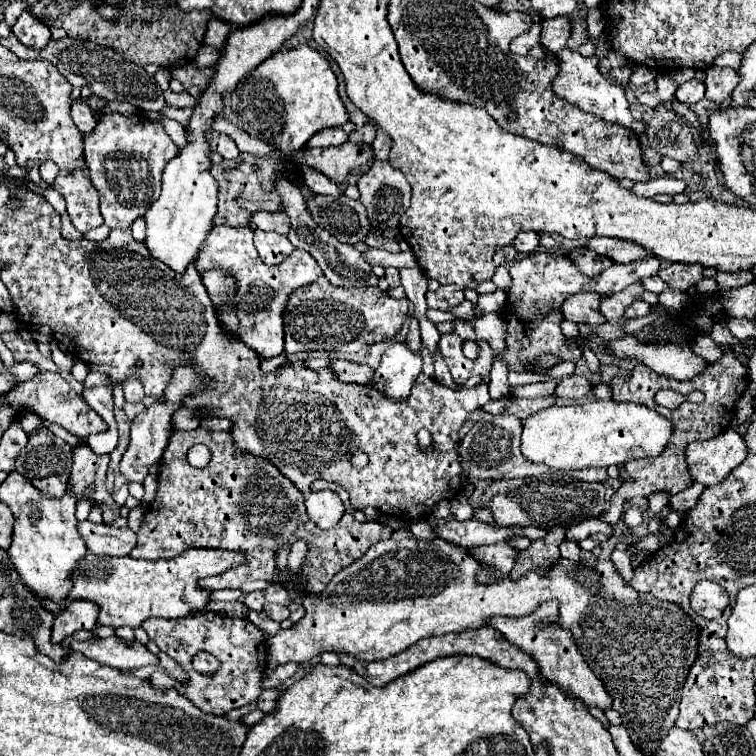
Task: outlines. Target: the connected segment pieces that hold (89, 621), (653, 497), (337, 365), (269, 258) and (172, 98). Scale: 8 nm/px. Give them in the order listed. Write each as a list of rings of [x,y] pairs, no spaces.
[[[76,600],[64,612],[54,618],[52,626],[52,644],[60,644],[64,638],[72,636],[78,630],[94,630],[98,618],[98,608],[92,602]]]
[[[667,492],[651,494],[648,497],[649,509],[654,514],[658,514],[665,506],[669,504],[670,498],[671,496]]]
[[[330,360],[328,368],[346,384],[372,384],[374,378],[374,372],[368,366],[348,360]]]
[[[254,230],[254,244],[256,244],[256,250],[258,250],[262,262],[266,262],[268,266],[276,266],[276,264],[284,262],[284,258],[288,258],[288,254],[292,254],[292,250],[294,250],[290,240],[276,232]]]
[[[170,92],[170,96],[166,96],[166,102],[172,104],[172,106],[178,106],[178,108],[184,108],[184,106],[192,106],[192,104],[196,104],[196,100],[194,100],[188,92],[182,92],[182,94]]]

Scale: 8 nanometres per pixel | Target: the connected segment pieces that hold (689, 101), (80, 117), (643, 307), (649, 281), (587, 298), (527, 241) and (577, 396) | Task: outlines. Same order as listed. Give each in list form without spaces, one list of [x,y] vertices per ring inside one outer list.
[[[690,80],[690,82],[684,82],[678,86],[674,98],[686,106],[692,106],[696,104],[698,100],[704,98],[704,84],[700,80]]]
[[[74,102],[72,104],[72,120],[78,126],[78,130],[82,134],[90,134],[96,128],[98,122],[98,114],[84,102]]]
[[[636,300],[636,302],[632,302],[632,306],[628,306],[628,310],[624,312],[624,318],[642,318],[648,312],[650,312],[650,306],[642,300]]]
[[[658,276],[644,278],[644,280],[642,280],[642,286],[644,286],[644,290],[648,290],[648,292],[654,292],[654,294],[660,294],[664,288],[668,288],[664,282],[660,282],[660,278],[658,278]]]
[[[572,294],[568,302],[564,302],[564,318],[576,324],[598,326],[604,324],[604,316],[598,310],[600,296],[598,294]]]
[[[520,232],[514,246],[520,254],[532,254],[540,246],[540,236],[536,232]]]
[[[568,376],[568,378],[558,382],[556,396],[572,398],[572,400],[582,400],[590,390],[592,390],[592,384],[584,376]]]

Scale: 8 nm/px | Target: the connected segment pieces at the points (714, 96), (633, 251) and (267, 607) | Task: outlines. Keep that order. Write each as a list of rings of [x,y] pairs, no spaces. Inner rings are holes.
[[[710,66],[706,70],[706,96],[720,104],[724,98],[728,98],[732,94],[732,90],[736,88],[738,82],[738,72],[734,68],[718,68],[718,66]]]
[[[592,238],[584,244],[584,248],[592,250],[600,256],[606,256],[618,264],[628,264],[628,262],[634,262],[642,256],[648,256],[648,252],[642,250],[640,246],[632,246],[632,242],[612,240],[612,238]]]
[[[264,604],[264,612],[268,614],[268,618],[272,618],[276,622],[282,622],[290,616],[290,610],[286,606],[280,606],[280,604]]]

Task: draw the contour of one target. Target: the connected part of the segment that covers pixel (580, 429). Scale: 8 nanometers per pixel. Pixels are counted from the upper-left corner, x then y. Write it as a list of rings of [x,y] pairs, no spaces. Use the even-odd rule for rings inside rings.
[[[594,400],[582,406],[550,406],[522,422],[522,454],[554,470],[582,470],[622,466],[636,458],[664,452],[674,426],[652,408],[614,400]]]

